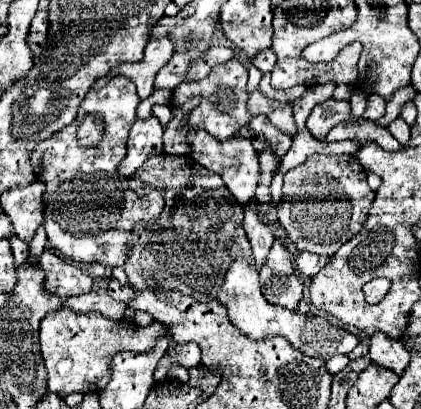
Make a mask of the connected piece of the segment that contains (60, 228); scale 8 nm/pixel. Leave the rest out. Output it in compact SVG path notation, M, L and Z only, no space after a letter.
M122 75L112 77L102 89L90 89L78 109L76 123L80 123L86 115L96 115L104 121L104 133L96 147L80 147L78 143L78 125L68 125L66 129L60 129L52 137L40 141L32 153L32 167L36 173L36 179L40 179L46 185L44 193L44 227L48 233L50 245L60 251L66 259L78 261L78 263L102 263L106 267L124 265L124 259L128 255L128 233L136 223L148 223L156 219L162 211L162 205L156 207L144 207L144 199L138 197L128 189L126 177L120 177L116 171L118 161L126 155L126 139L128 131L136 121L136 107L140 103L140 97L136 93L136 85Z

